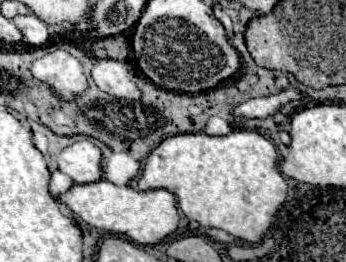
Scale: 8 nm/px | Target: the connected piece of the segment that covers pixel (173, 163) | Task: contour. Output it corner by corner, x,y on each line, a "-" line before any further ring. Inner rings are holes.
232,131
224,137
210,137
206,133
166,137
148,155
138,187
142,191
170,191
188,219
204,227
224,229
244,243
258,243
262,239
288,193
288,185
278,171
274,143
256,131

